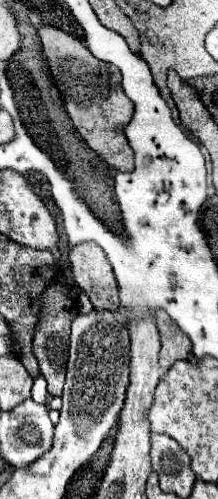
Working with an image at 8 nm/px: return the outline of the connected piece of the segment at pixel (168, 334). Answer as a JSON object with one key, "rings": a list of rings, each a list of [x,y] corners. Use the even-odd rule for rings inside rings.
{"rings":[[[157,311],[155,319],[161,333],[159,365],[163,371],[167,371],[175,361],[187,359],[191,355],[191,341],[187,335],[183,335],[179,325],[165,311]]]}

